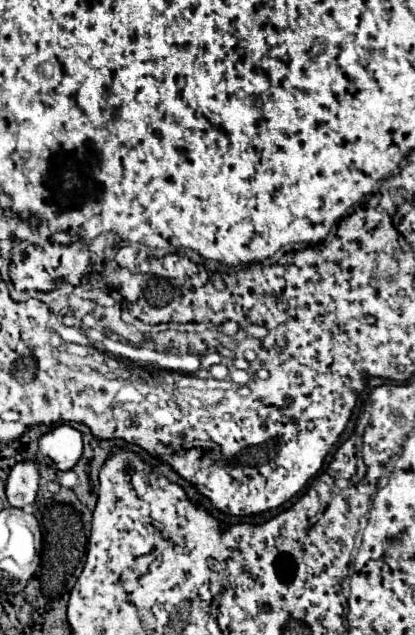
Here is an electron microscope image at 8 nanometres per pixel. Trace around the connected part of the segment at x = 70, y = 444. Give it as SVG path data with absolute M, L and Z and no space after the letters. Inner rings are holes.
M57 425L39 441L41 459L59 471L73 469L83 453L81 433L71 425Z

